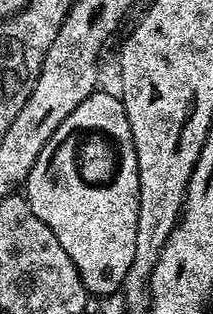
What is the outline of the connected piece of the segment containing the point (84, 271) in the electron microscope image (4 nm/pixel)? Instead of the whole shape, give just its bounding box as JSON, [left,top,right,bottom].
[25,93,137,295]

